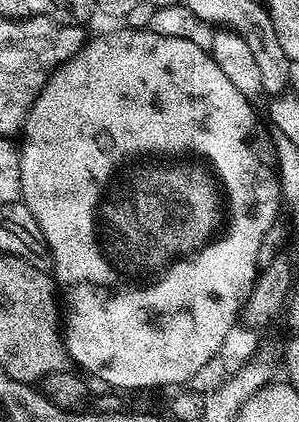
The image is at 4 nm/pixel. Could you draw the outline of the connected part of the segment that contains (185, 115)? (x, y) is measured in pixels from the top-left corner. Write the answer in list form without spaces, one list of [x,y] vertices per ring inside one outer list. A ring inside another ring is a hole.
[[[121,28],[122,30],[112,30],[109,34],[100,34],[97,38],[89,37],[85,41],[83,48],[76,53],[70,60],[66,60],[58,66],[53,74],[48,77],[46,84],[40,90],[40,95],[34,100],[34,104],[28,109],[28,114],[24,118],[22,135],[24,134],[24,146],[19,147],[20,152],[20,192],[22,200],[34,212],[34,220],[44,233],[44,239],[48,245],[48,251],[52,254],[54,263],[55,281],[62,291],[62,306],[68,309],[68,318],[62,322],[62,337],[64,339],[64,349],[67,357],[72,358],[81,366],[85,375],[93,374],[100,382],[105,382],[106,387],[115,388],[117,391],[124,390],[144,390],[147,386],[176,386],[179,382],[189,381],[203,365],[208,364],[212,354],[219,347],[223,332],[230,327],[237,325],[244,309],[244,302],[248,298],[248,291],[251,290],[253,282],[256,280],[258,267],[256,257],[258,256],[259,245],[269,237],[268,229],[276,220],[276,209],[282,206],[280,187],[277,183],[277,175],[267,170],[260,163],[258,155],[252,151],[252,108],[249,99],[244,98],[230,80],[226,80],[226,74],[218,68],[211,53],[205,47],[194,44],[190,40],[178,40],[178,36],[158,36],[151,28],[131,29]]]

